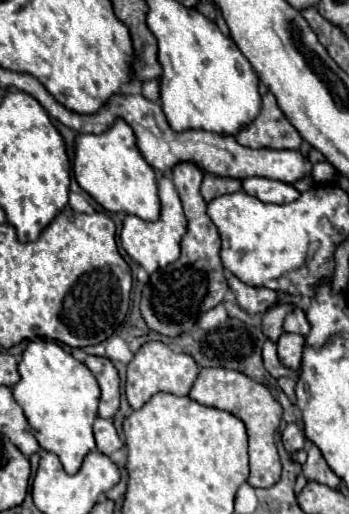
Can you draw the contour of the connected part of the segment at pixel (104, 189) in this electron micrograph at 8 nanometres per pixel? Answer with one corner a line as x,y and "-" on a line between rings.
117,121
113,127
109,127
105,133
99,133
99,135
79,135
73,173
79,187
85,189
105,211
137,215
145,221
157,221
157,215
161,213
161,201
157,195
157,173
153,171
153,167
149,167
149,163
145,163
145,157
141,155
141,151
137,151
135,133
125,121

